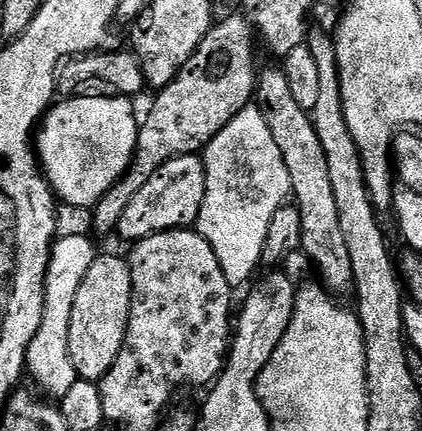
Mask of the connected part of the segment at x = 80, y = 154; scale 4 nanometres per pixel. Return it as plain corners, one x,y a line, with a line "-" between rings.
73,96
60,99
43,117
37,128
37,155
62,203
64,200
75,208
94,209
95,203
127,173
140,126
131,104
126,96

